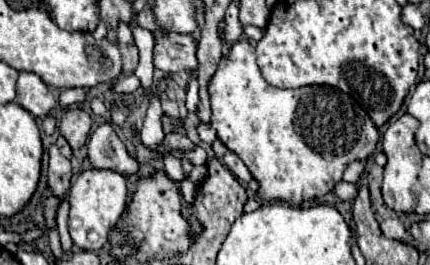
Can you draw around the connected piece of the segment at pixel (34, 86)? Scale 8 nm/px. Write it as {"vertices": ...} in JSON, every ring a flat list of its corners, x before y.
{"vertices":[[20,72,16,82,16,102,38,118,48,116,56,106,48,86,34,72]]}

